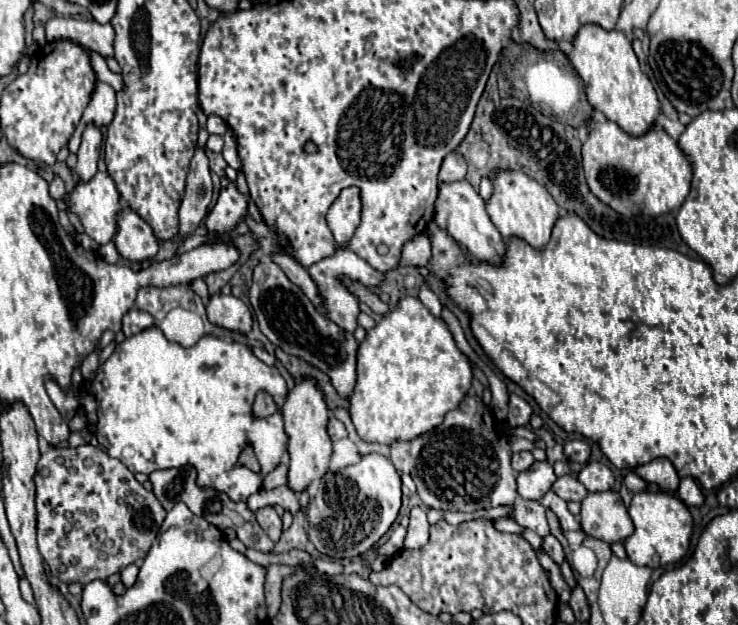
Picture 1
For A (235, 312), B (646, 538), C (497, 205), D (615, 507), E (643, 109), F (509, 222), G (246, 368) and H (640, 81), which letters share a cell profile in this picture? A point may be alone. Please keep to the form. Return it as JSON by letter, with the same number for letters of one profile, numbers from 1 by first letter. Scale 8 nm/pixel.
{"A":1,"B":2,"C":3,"D":4,"E":5,"F":3,"G":6,"H":5}

